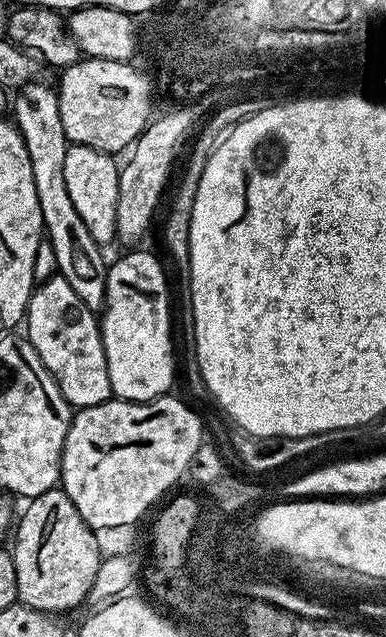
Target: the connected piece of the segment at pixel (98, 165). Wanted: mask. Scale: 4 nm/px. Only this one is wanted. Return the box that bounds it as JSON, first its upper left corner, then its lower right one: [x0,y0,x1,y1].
[65,144,119,246]

